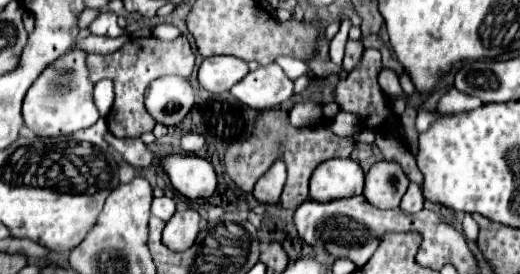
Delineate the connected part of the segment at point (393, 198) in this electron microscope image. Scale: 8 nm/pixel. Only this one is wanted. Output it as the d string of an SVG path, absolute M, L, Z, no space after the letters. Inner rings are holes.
M376 162L370 172L366 174L366 186L364 186L364 196L366 200L380 208L398 208L402 196L408 190L410 180L402 172L402 168L396 162Z

